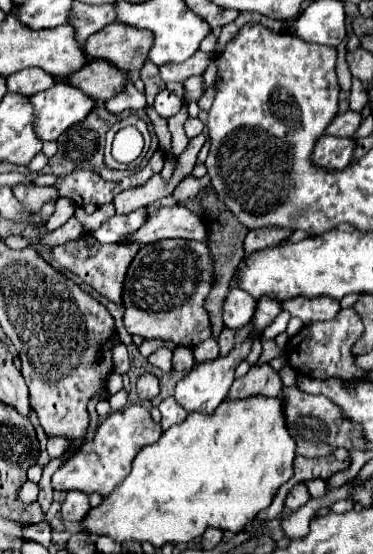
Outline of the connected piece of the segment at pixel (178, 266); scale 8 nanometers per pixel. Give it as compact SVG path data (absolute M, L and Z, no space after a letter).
M159 240L133 258L123 290L125 328L147 340L173 340L177 346L197 346L211 336L205 300L215 284L215 260L205 242Z

